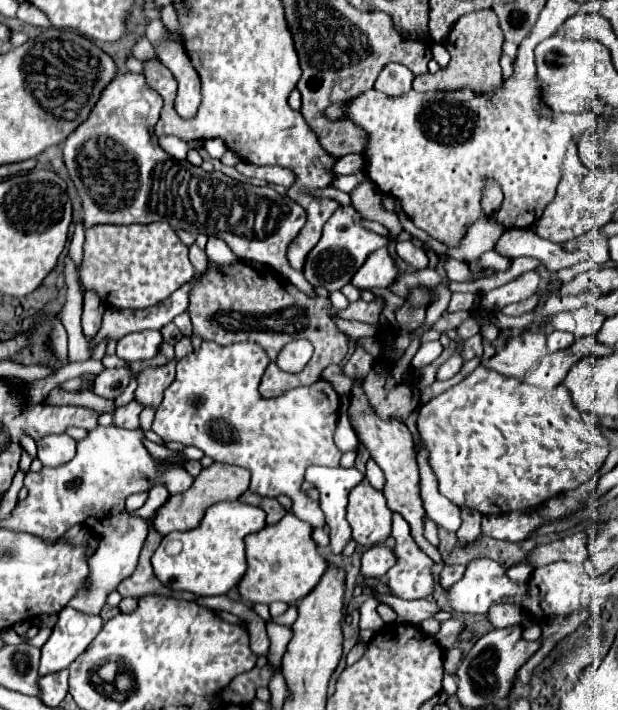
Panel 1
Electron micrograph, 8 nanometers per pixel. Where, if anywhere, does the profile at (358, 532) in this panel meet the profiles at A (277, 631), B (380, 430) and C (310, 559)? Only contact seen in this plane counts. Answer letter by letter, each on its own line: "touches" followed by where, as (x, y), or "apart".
A: apart
B: touches (386, 502)
C: apart

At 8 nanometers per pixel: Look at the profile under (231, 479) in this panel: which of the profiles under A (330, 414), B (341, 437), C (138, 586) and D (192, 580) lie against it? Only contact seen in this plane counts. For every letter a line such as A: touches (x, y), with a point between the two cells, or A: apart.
A: touches (238, 466)
B: apart
C: touches (155, 528)
D: touches (201, 518)

